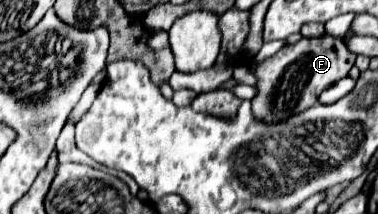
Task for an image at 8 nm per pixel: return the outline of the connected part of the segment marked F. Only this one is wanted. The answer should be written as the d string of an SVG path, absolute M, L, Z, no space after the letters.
M322 35L316 39L302 39L294 45L286 45L280 53L254 65L256 95L252 97L252 113L262 123L280 123L292 115L298 115L318 103L324 89L344 79L354 67L356 55L350 53L342 39Z

